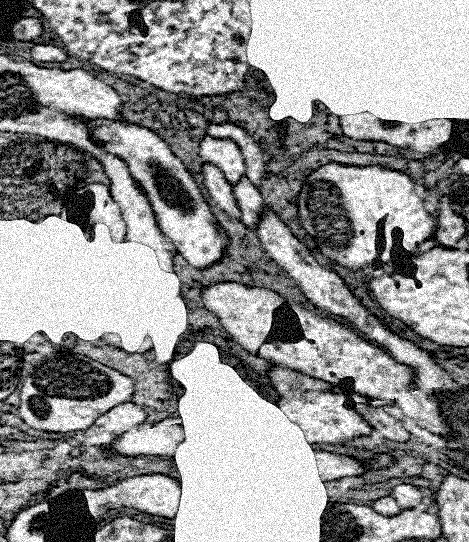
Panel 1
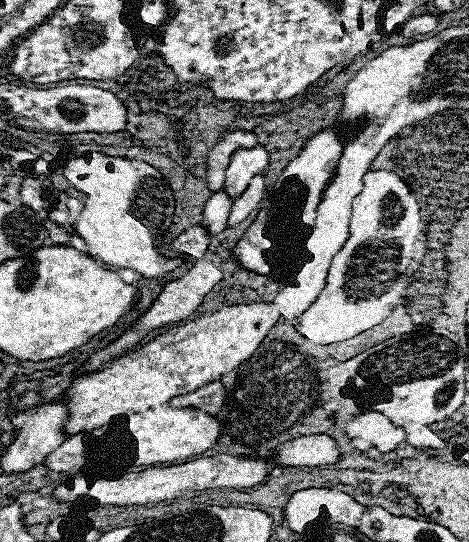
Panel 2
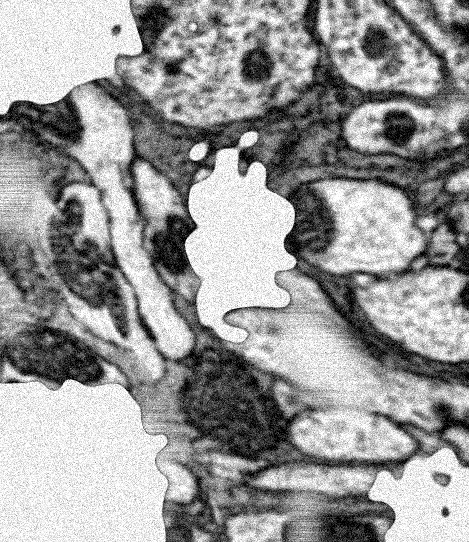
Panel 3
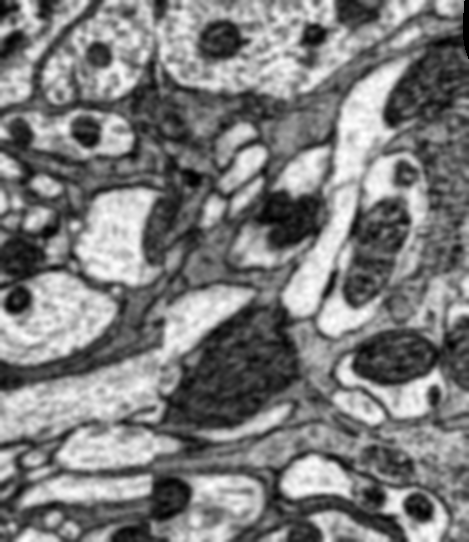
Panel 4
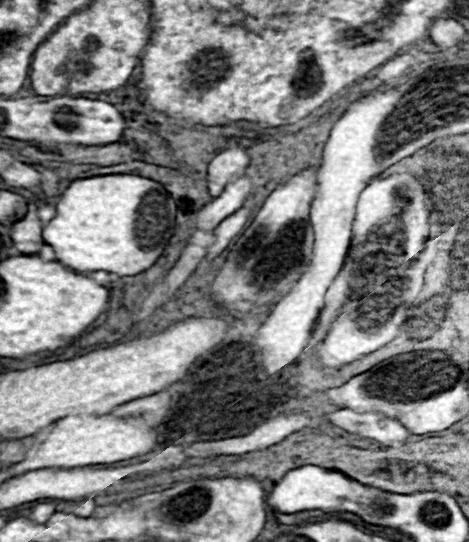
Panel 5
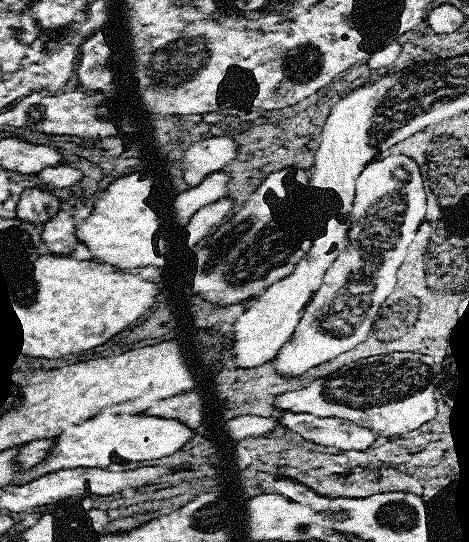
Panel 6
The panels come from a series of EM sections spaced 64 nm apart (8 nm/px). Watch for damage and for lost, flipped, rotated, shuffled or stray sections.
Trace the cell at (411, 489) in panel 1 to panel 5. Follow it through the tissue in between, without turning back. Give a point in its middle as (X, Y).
(42, 514)

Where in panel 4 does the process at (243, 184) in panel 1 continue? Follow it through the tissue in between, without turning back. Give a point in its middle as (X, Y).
(213, 211)

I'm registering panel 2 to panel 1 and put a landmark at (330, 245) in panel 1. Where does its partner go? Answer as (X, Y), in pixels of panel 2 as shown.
(173, 256)

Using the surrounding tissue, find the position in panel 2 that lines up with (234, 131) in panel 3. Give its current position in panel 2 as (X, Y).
(230, 115)

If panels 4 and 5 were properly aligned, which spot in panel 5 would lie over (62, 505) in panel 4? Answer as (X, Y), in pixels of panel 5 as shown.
(50, 500)

